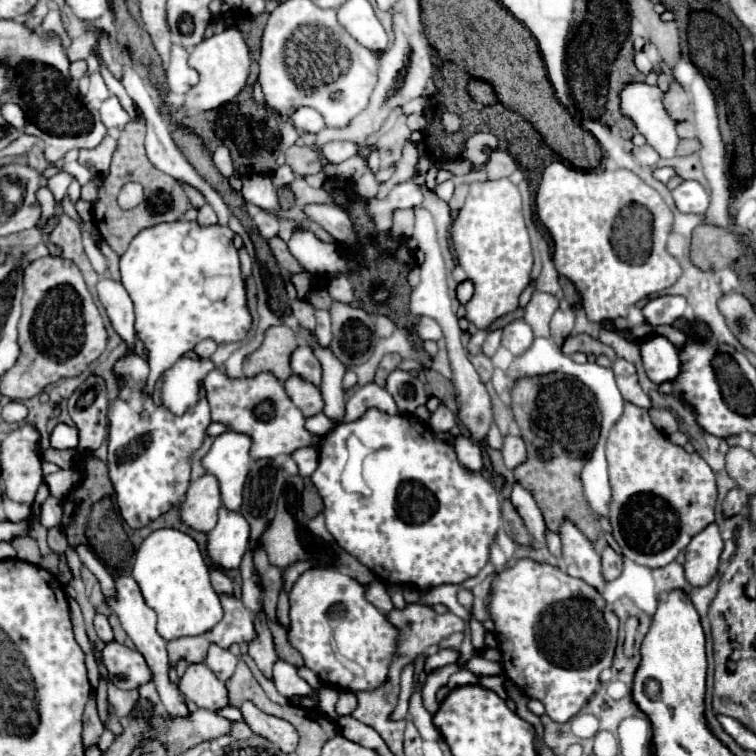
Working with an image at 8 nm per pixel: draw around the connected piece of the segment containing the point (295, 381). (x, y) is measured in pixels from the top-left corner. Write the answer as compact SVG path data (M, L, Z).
M290 375L284 381L284 389L288 393L288 397L292 399L292 403L306 415L312 417L316 413L322 411L324 401L322 401L322 393L314 383L308 383L306 379L300 379L300 375Z

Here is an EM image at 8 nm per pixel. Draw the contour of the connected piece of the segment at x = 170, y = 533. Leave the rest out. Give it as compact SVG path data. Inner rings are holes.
M158 529L150 533L136 551L136 569L132 567L144 601L158 615L158 633L166 639L196 637L212 629L222 619L220 595L216 595L208 565L198 543L178 529Z

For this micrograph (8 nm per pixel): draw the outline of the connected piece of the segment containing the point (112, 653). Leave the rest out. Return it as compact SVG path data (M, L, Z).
M116 641L104 645L102 661L108 669L110 681L120 689L140 687L152 677L142 653L128 649L126 645L120 645Z

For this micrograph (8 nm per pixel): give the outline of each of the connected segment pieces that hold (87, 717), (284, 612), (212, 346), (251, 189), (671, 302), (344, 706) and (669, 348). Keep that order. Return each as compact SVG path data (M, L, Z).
M90 693L90 701L86 705L86 711L84 711L84 719L82 719L82 743L84 743L84 749L88 747L96 747L98 745L98 739L104 731L104 725L98 717L98 711L96 711L96 697L94 693Z
M284 587L278 597L278 621L282 627L288 627L288 593Z
M204 339L200 341L196 347L194 347L194 353L200 357L200 359L210 359L210 355L216 351L216 343L212 339Z
M254 175L254 177L246 179L240 193L242 193L246 203L252 203L264 211L282 209L276 187L268 175Z
M664 295L650 299L642 309L646 321L650 325L672 325L678 317L684 315L686 299L680 295Z
M342 691L340 693L340 699L338 699L338 703L336 703L336 711L338 711L338 715L352 715L352 711L356 709L356 705L358 705L358 699L356 699L356 695L354 693L350 693L350 691Z
M658 335L646 337L640 343L640 355L646 375L656 385L664 381L672 381L680 371L678 349L666 337L658 337Z

